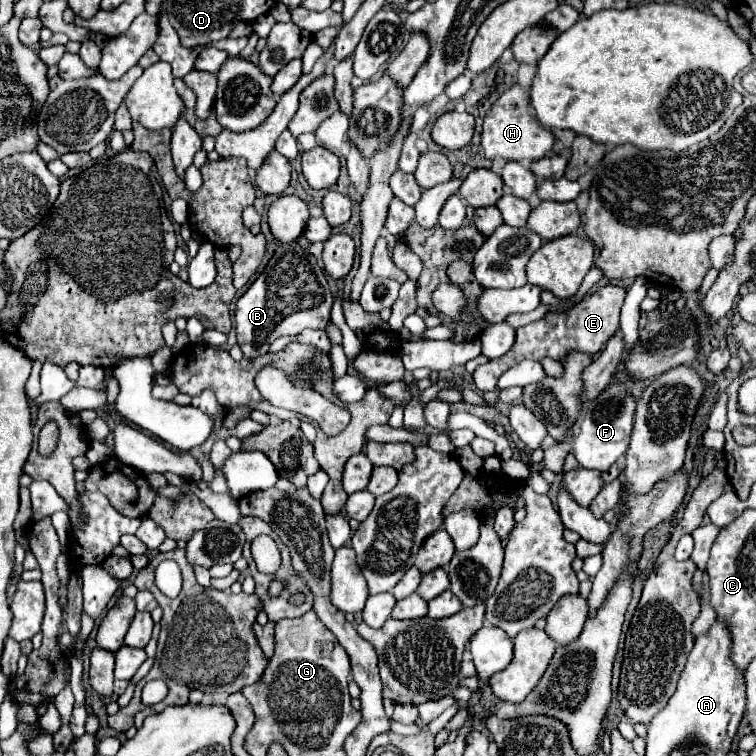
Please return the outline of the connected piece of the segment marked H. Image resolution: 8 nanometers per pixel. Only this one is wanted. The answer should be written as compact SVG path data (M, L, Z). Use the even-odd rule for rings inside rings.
M519 84L509 88L491 106L491 110L487 112L487 116L483 120L481 148L483 148L483 156L489 160L493 160L495 156L501 156L505 160L515 160L515 162L533 162L537 158L543 158L551 150L553 142L555 142L555 138L553 138L551 130L541 126L537 122L537 118L533 116L527 88L523 88Z

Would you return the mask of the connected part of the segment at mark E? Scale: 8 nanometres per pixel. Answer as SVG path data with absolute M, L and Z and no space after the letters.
M599 286L593 294L587 294L577 306L573 306L567 312L547 312L543 318L539 318L537 322L531 322L523 328L517 330L515 336L515 344L513 348L495 358L489 360L487 364L479 366L473 372L473 382L481 392L493 392L497 390L497 380L503 372L507 372L507 368L519 364L521 360L543 360L545 356L563 362L565 356L569 352L583 352L583 354L597 354L607 340L619 330L619 310L623 306L625 300L625 290L621 286Z

